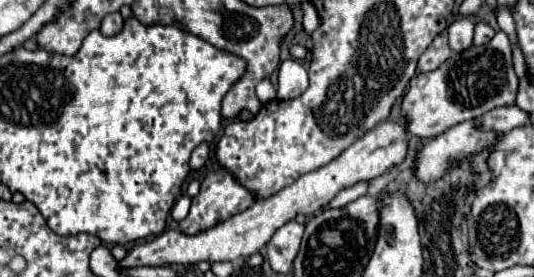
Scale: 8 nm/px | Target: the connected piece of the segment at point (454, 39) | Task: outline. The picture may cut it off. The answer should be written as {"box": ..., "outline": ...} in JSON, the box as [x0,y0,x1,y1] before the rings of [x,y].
{"box":[448,19,474,53],"outline":[[[458,19],[448,27],[448,37],[450,37],[450,49],[454,53],[462,53],[472,47],[472,37],[474,37],[474,23],[470,19]]]}

